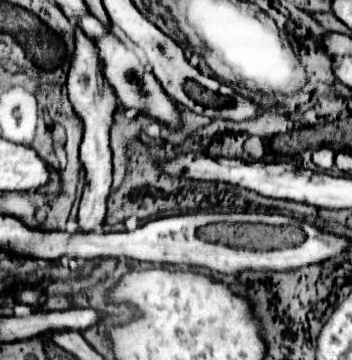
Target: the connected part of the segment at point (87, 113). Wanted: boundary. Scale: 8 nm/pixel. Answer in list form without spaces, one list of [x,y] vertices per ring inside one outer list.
[[[75,29],[77,37],[77,53],[73,55],[69,79],[67,79],[67,91],[69,101],[79,115],[83,123],[83,141],[81,141],[81,163],[87,171],[87,185],[79,203],[79,215],[77,225],[81,233],[91,233],[97,225],[105,223],[107,215],[107,197],[111,189],[111,147],[109,147],[109,131],[113,125],[113,113],[117,109],[117,101],[113,97],[113,89],[109,89],[109,83],[105,81],[101,73],[101,61],[97,61],[97,49],[93,49],[93,43]]]

